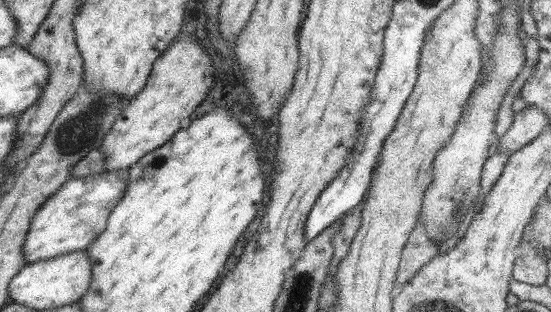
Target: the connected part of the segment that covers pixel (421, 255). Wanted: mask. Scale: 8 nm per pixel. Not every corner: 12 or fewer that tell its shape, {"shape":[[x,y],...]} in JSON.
{"shape":[[419,218],[401,254],[396,290],[437,255]]}

